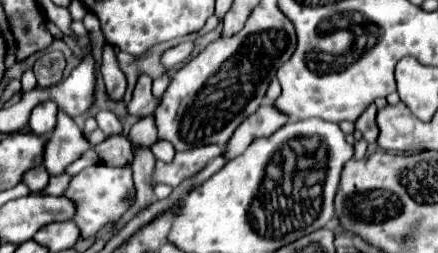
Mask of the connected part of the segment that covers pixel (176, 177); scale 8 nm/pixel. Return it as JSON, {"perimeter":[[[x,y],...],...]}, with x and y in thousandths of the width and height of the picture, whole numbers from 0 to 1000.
{"perimeter":[[[482,569],[482,577],[454,577],[436,585],[422,601],[404,601],[400,632],[390,648],[354,640],[354,672],[345,688],[345,735],[358,727],[386,727],[386,735],[409,735],[422,704],[450,688],[459,664],[468,664],[491,617],[509,601],[505,577]]]}

